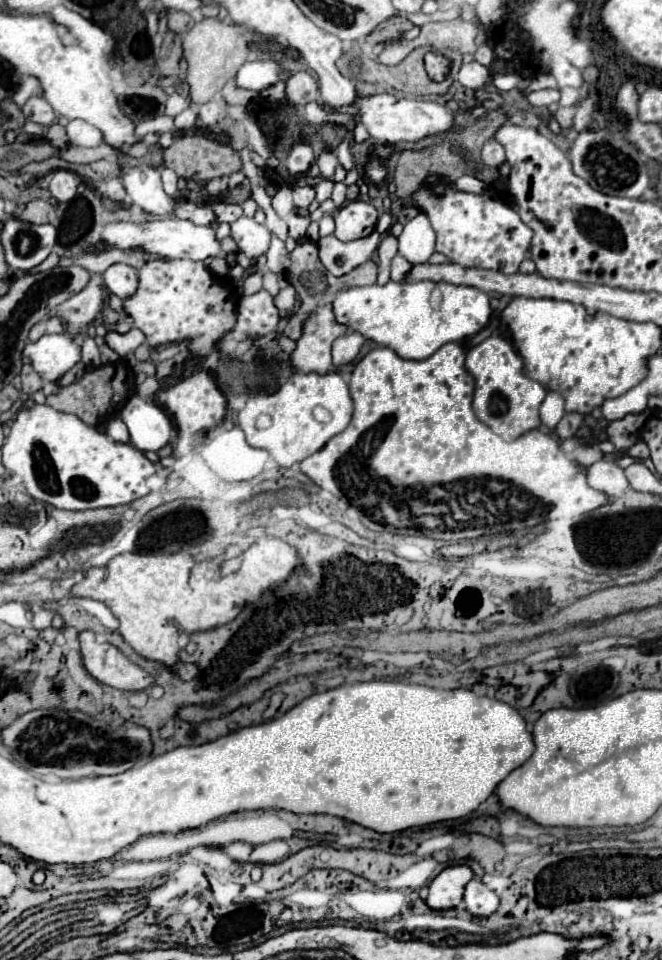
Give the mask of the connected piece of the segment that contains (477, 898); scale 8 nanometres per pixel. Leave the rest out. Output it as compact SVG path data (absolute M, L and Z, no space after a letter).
M472 878L466 884L466 892L464 892L464 906L470 914L474 916L490 916L498 910L500 898L486 888L486 884L482 880Z

